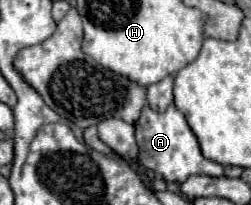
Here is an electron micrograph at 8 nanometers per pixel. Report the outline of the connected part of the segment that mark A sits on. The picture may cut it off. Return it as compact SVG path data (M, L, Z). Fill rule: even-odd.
M146 105L142 109L140 119L136 121L136 141L138 141L138 149L140 149L138 161L146 169L160 173L166 181L184 183L192 175L206 175L206 177L222 177L224 175L222 165L218 165L202 155L196 135L188 127L184 115L174 105L170 105L164 113L156 113Z

